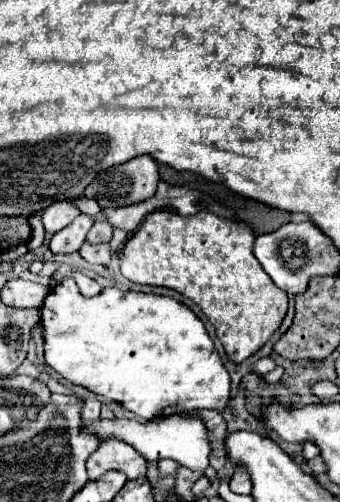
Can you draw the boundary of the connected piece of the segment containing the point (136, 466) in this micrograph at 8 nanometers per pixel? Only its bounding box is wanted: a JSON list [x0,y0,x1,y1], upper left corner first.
[87,438,147,480]

